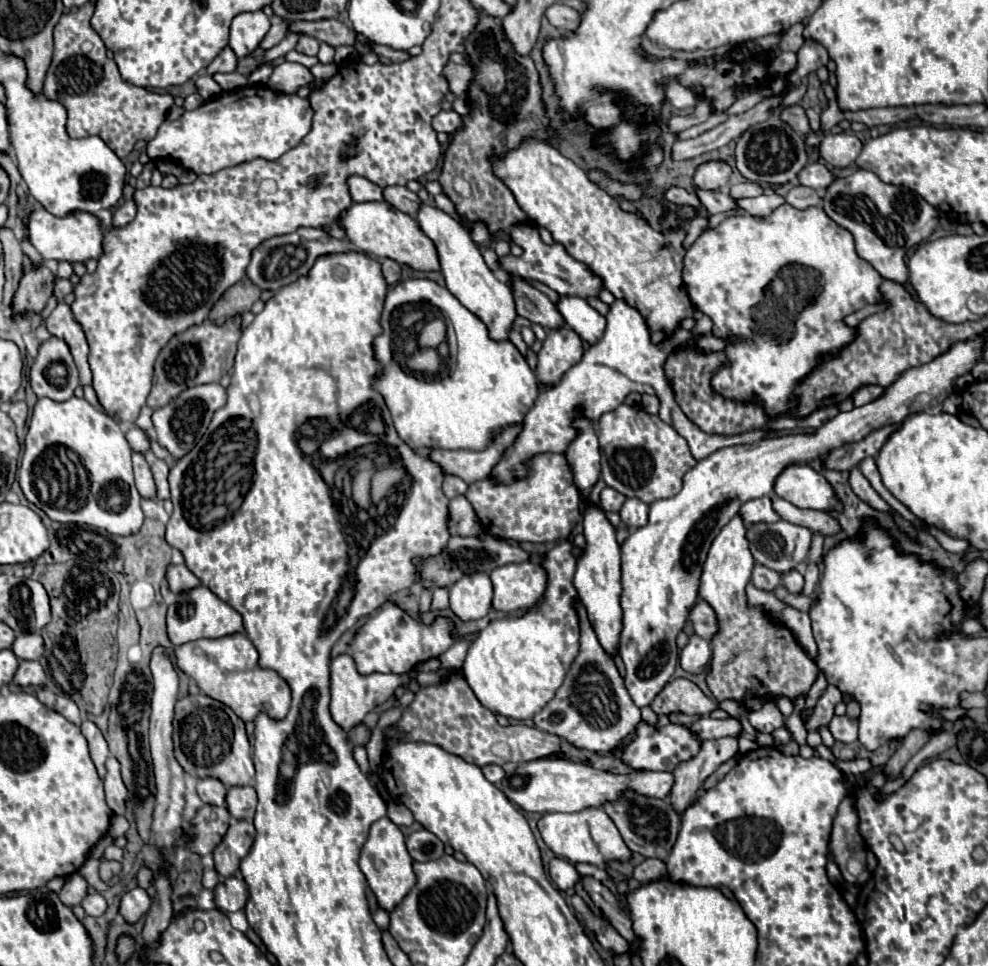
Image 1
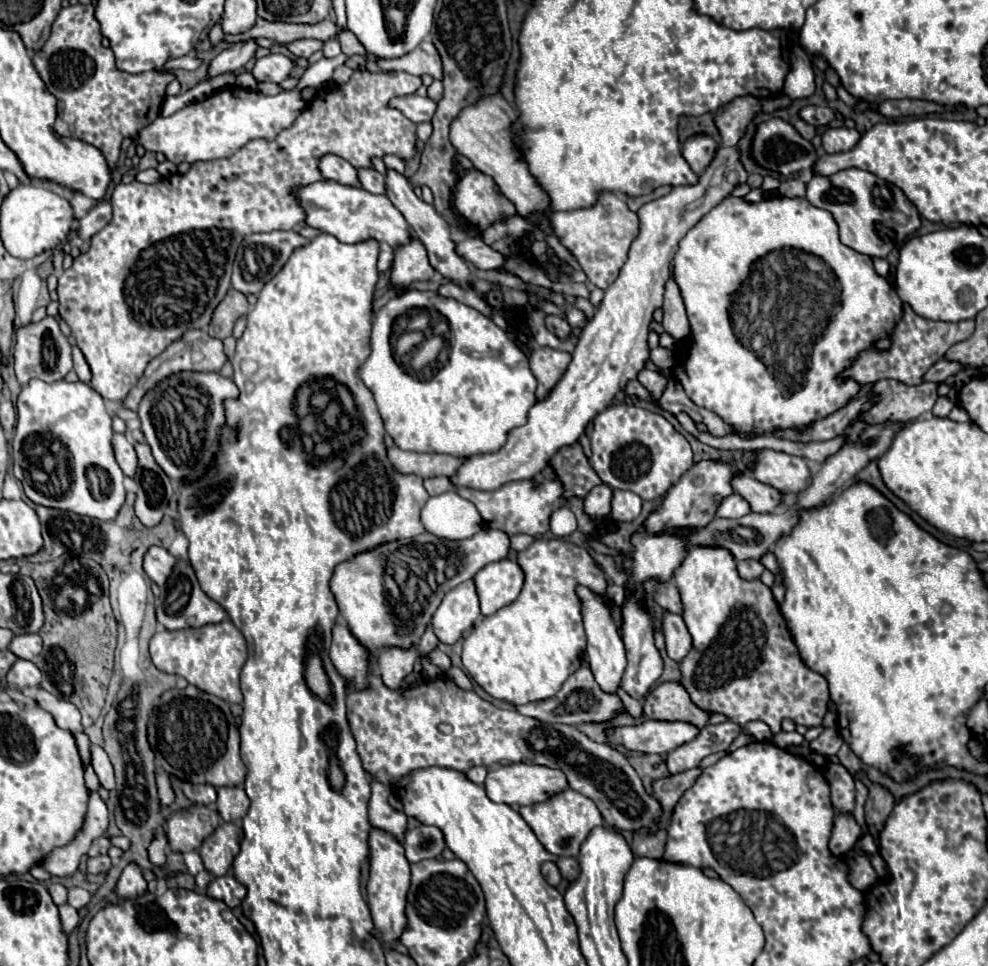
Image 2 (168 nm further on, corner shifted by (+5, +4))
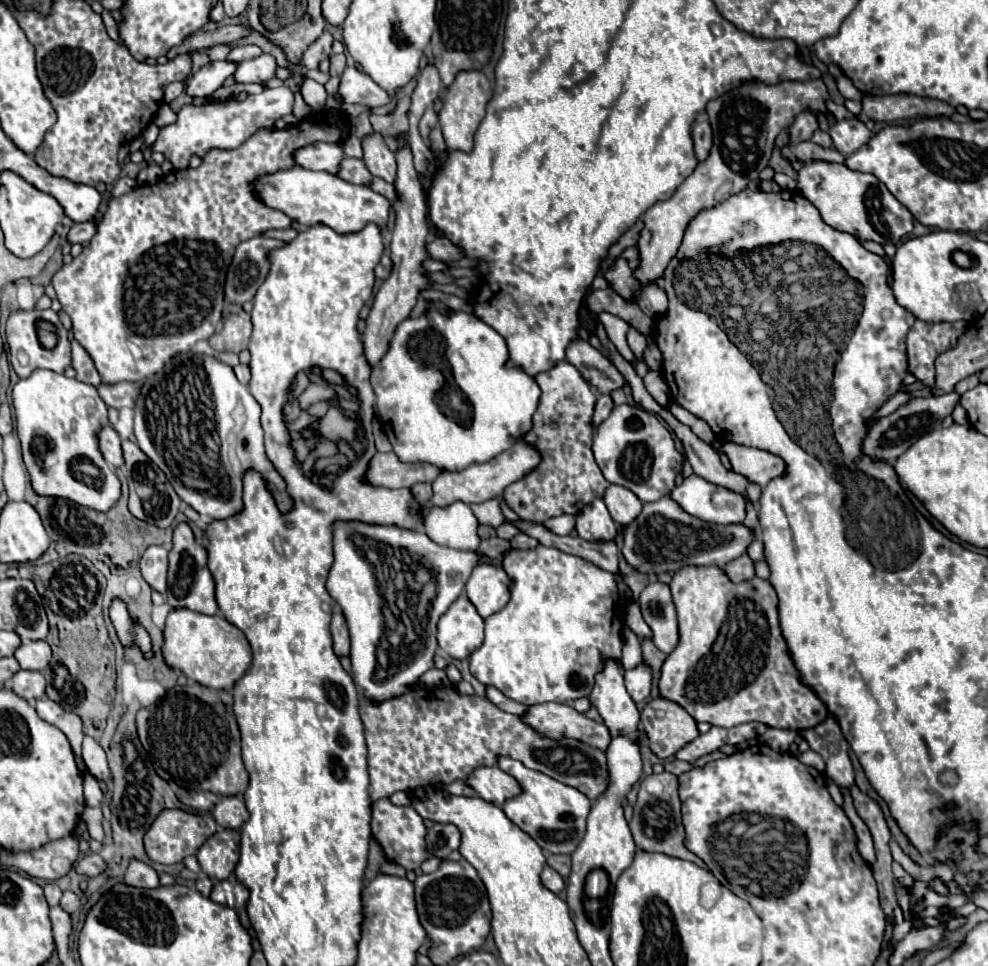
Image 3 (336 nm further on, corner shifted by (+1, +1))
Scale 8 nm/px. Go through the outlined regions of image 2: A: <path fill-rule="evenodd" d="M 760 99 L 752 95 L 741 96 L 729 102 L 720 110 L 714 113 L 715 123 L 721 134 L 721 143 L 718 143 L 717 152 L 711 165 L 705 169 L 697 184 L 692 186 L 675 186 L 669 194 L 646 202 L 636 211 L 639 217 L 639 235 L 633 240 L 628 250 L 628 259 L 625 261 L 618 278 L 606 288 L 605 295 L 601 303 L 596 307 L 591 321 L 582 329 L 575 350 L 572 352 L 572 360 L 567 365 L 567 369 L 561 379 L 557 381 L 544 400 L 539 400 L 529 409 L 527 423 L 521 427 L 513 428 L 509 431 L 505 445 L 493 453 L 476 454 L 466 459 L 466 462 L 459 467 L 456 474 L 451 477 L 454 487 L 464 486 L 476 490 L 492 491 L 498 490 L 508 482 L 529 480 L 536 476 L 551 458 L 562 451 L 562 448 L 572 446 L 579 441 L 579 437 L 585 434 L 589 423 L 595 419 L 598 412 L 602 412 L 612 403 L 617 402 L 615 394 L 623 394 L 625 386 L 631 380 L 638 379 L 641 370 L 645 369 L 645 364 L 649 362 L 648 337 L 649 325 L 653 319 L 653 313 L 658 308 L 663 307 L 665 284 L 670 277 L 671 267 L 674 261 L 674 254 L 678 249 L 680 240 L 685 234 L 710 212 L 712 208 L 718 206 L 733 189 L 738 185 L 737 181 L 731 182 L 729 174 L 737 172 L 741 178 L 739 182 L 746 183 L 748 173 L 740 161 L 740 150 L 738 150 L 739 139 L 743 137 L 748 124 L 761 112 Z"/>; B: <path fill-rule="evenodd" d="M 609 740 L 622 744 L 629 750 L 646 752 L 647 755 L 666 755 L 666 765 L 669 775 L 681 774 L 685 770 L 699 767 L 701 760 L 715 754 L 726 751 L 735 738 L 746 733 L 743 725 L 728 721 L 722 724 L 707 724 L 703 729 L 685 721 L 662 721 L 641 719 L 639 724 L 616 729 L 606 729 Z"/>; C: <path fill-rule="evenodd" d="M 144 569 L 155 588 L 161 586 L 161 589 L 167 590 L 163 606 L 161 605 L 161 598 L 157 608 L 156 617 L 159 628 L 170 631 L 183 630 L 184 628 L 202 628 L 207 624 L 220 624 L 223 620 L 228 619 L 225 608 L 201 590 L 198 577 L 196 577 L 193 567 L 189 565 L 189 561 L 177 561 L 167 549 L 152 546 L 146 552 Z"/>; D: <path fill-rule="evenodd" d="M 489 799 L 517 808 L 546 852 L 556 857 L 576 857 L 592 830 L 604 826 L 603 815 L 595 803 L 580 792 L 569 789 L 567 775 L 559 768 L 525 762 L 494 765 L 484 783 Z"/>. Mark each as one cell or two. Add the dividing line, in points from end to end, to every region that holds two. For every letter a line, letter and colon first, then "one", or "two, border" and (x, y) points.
A: one
B: two, border (702, 729), (693, 739), (675, 747), (666, 755)
C: two, border (177, 561), (172, 567), (172, 572), (165, 580), (164, 588)
D: two, border (568, 789), (557, 793), (543, 802), (523, 805), (517, 808)

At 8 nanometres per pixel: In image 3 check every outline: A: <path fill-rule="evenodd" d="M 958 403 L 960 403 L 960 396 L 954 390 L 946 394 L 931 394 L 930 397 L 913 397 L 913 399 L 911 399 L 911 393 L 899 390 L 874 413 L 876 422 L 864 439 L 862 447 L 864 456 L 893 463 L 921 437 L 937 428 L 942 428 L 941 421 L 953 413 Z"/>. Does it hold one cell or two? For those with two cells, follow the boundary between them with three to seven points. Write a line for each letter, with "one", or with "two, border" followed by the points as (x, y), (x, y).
A: two, border (910, 398), (889, 414), (880, 416), (876, 420)

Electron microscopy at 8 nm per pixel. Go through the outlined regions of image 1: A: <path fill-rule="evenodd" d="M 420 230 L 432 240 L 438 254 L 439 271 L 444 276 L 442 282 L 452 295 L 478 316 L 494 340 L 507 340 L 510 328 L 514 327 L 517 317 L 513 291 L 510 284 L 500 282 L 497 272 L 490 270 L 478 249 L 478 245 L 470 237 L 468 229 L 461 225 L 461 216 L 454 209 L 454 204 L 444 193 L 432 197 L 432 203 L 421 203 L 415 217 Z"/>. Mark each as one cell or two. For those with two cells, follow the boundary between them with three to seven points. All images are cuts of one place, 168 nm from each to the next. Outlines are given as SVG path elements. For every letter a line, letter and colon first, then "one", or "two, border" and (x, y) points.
A: two, border (431, 203), (446, 213), (460, 222)

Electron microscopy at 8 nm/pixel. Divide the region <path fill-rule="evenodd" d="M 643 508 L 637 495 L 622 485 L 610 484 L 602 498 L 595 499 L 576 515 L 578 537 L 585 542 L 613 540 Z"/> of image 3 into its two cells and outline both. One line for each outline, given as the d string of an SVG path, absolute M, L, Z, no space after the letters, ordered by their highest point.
M610 484L602 499L619 529L634 521L643 508L637 495L622 485Z
M602 498L595 499L576 515L575 529L585 542L613 540L620 532Z

